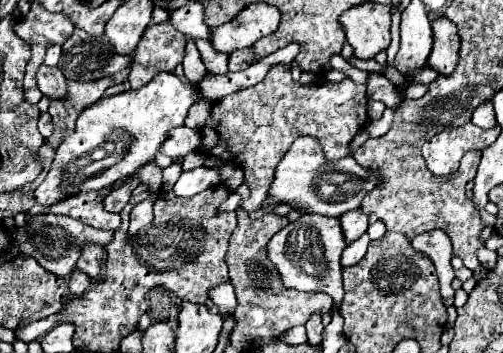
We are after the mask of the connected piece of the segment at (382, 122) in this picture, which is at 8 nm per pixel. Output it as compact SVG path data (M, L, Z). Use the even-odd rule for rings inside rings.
M385 109L385 113L381 115L381 119L377 119L377 121L367 121L367 133L369 133L369 137L373 139L373 137L381 137L381 135L385 135L385 131L389 131L389 127L391 127L391 121L393 121L393 111L389 111L389 109Z

